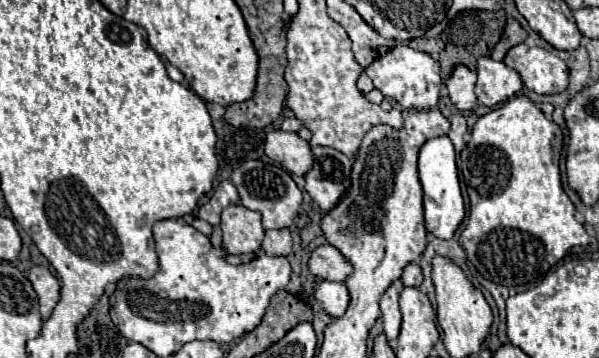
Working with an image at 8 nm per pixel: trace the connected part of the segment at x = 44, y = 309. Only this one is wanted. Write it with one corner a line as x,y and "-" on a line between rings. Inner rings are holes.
33,265
27,273
27,279
31,281
31,285
37,293
37,299
39,299
39,305
41,305
41,317
47,319
49,313
53,311
53,307
59,301
59,281
43,265

